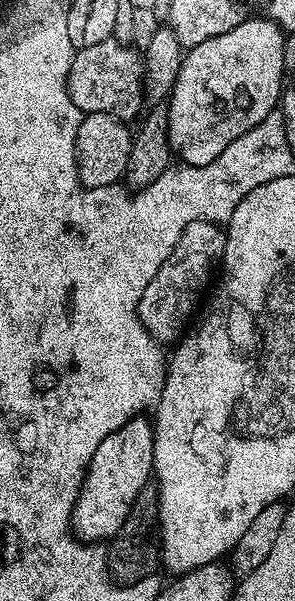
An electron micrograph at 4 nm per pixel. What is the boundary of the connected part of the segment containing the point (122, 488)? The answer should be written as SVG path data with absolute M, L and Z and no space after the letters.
M145 415L132 417L130 421L121 422L121 426L95 450L91 455L89 470L79 491L79 499L75 499L73 508L72 530L82 541L97 543L100 537L112 539L117 536L119 527L123 527L123 519L127 519L133 510L135 498L144 485L150 484L153 472L153 452L155 439L150 418Z

